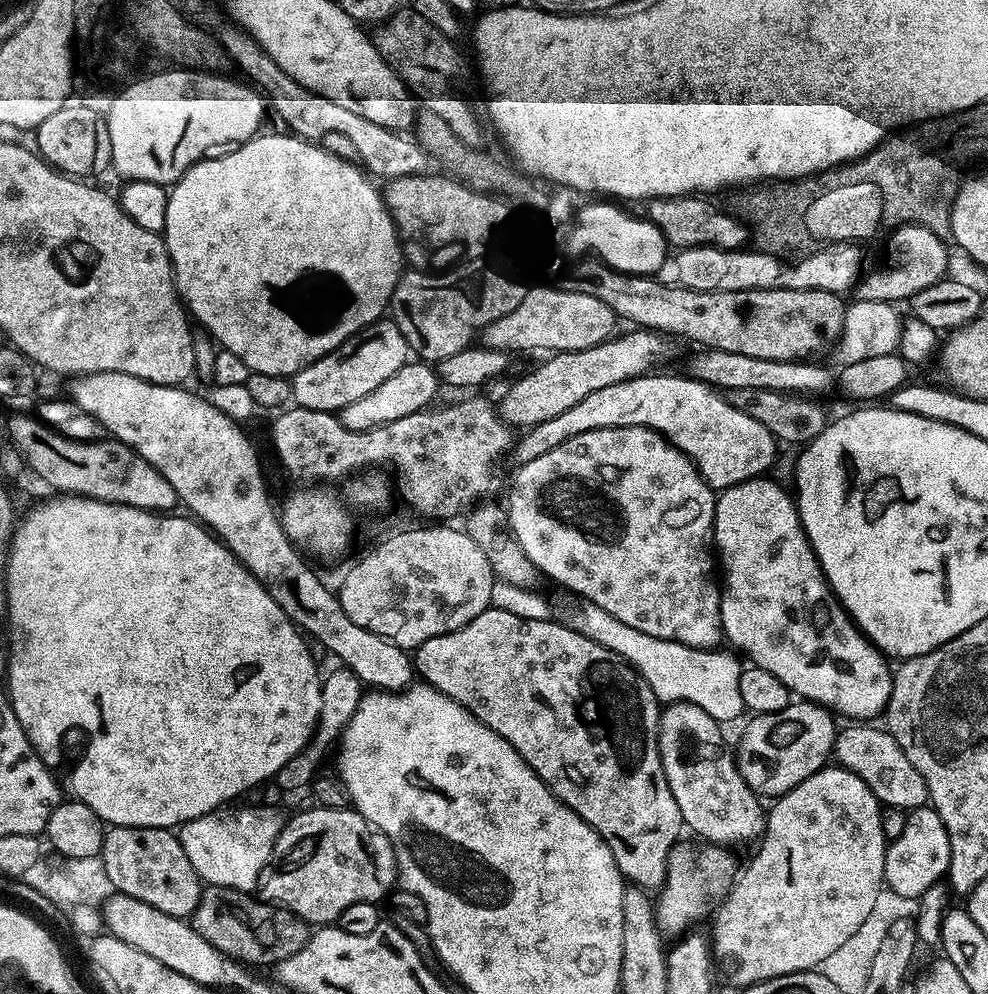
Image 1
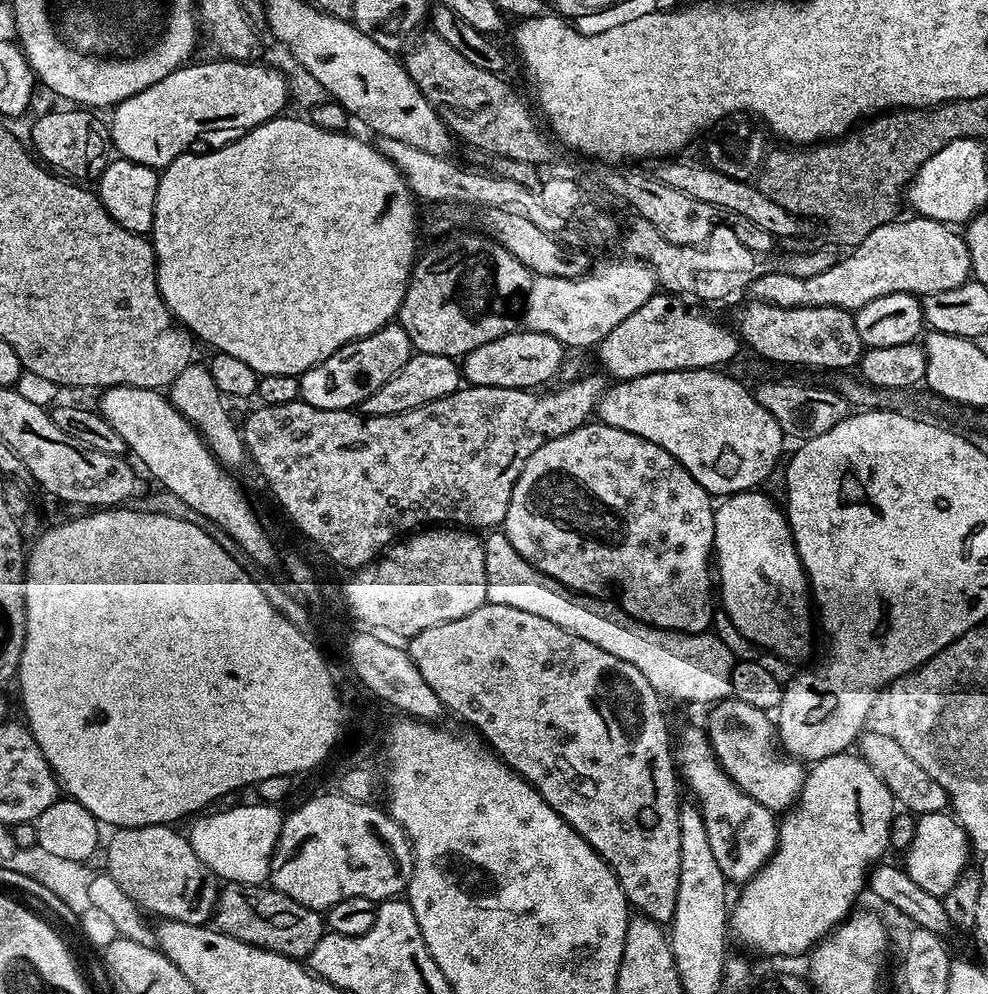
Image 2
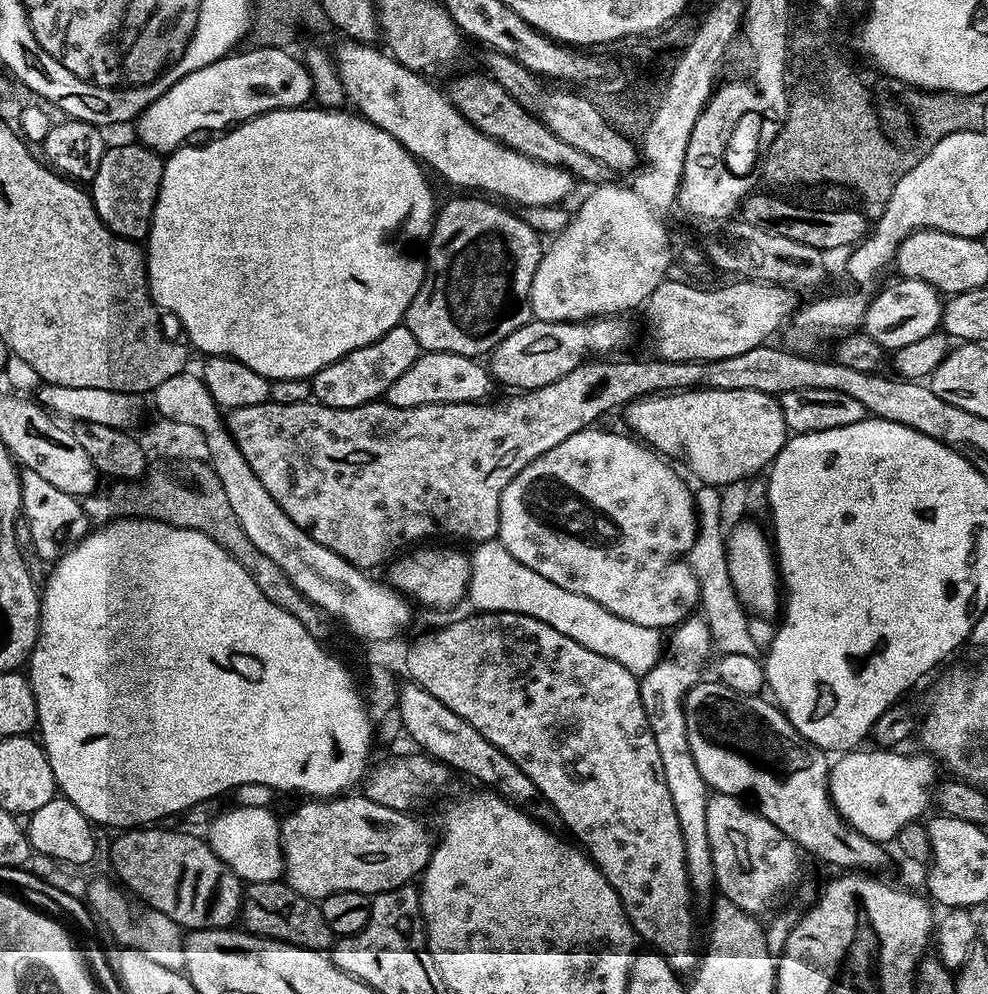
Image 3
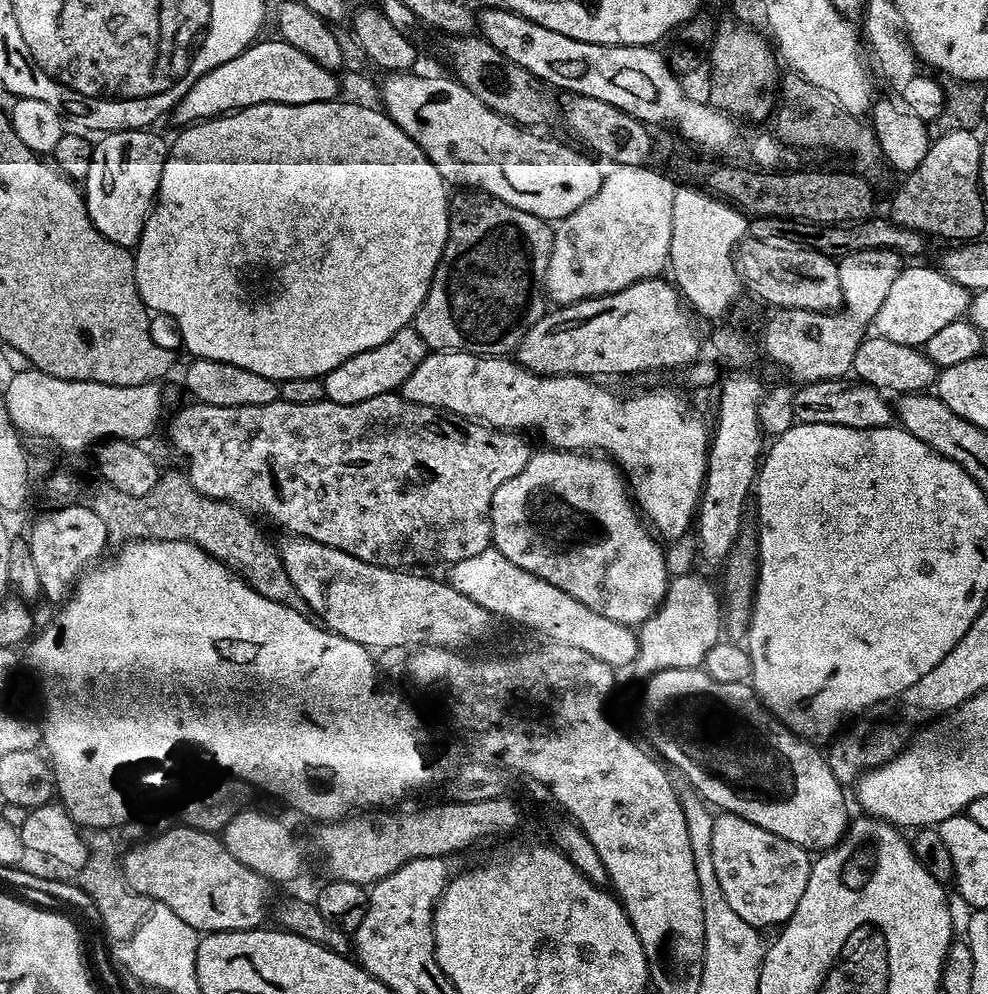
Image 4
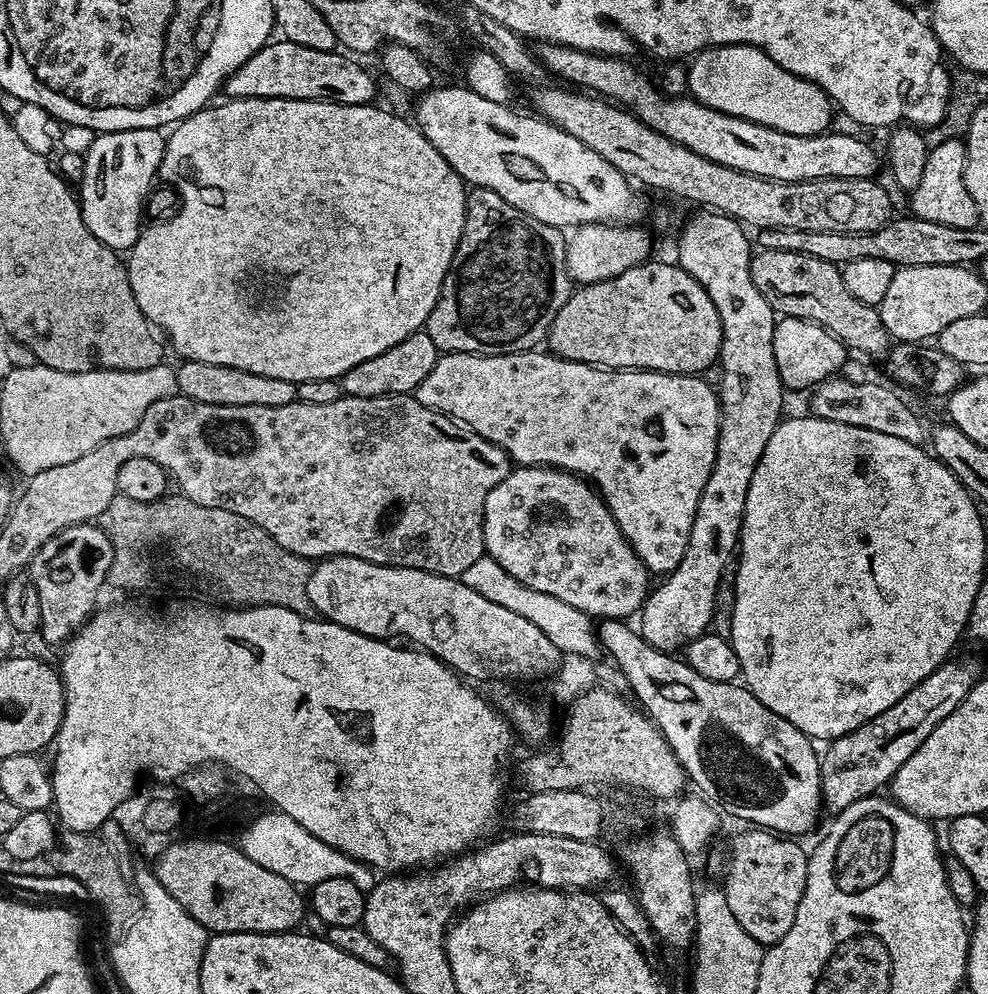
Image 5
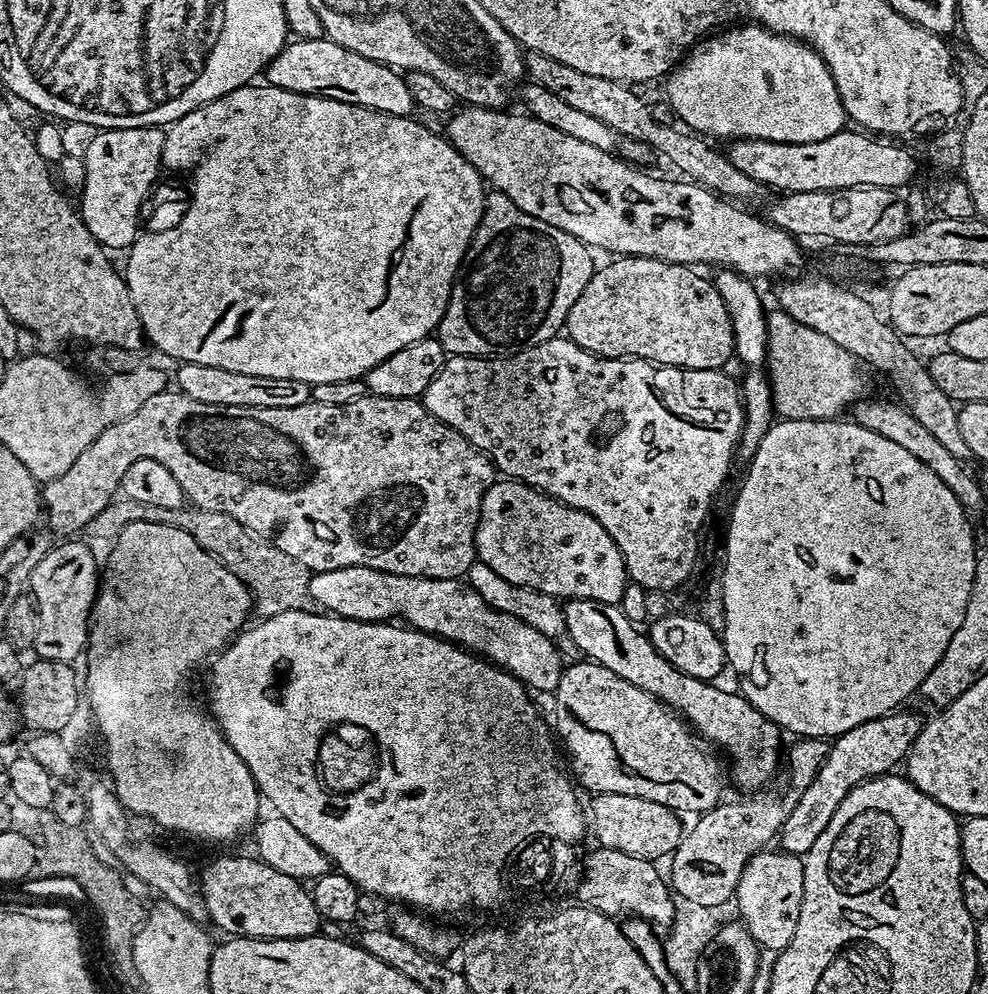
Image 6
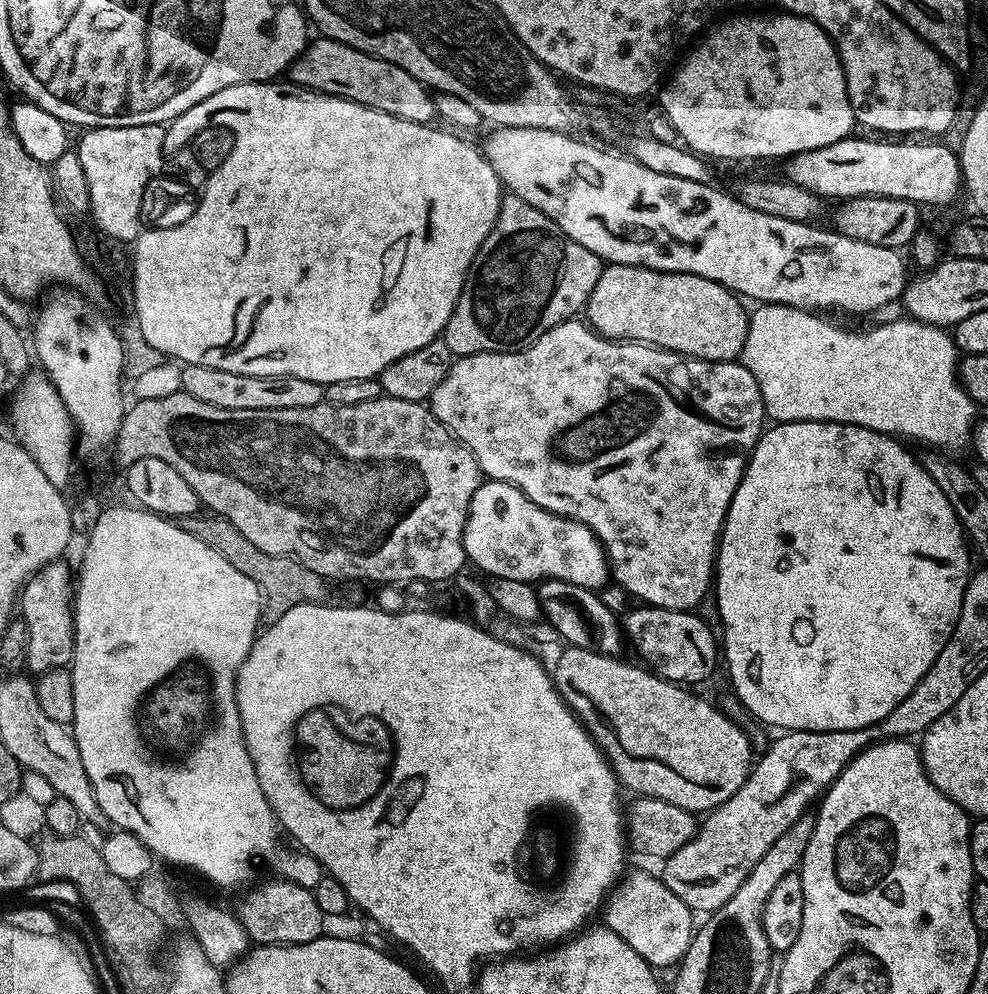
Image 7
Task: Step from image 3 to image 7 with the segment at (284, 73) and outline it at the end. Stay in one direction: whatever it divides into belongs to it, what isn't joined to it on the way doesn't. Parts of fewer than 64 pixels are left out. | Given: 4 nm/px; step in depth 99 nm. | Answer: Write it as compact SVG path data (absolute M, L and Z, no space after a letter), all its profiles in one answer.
M313 39L304 53L292 63L291 83L311 92L324 92L328 96L353 100L410 122L432 124L437 119L433 93L418 78L414 78L414 74L402 70L402 66L394 66L337 40L319 39Z

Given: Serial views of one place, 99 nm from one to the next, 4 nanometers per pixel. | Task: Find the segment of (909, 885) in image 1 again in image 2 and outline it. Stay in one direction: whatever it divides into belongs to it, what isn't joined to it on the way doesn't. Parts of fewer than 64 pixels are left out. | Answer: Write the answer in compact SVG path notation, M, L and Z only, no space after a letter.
M947 811L926 813L916 821L914 842L910 842L907 852L903 853L902 867L906 875L914 878L914 882L918 882L922 890L926 890L926 894L942 898L958 883L969 867L968 856L970 857L968 836L956 817Z

